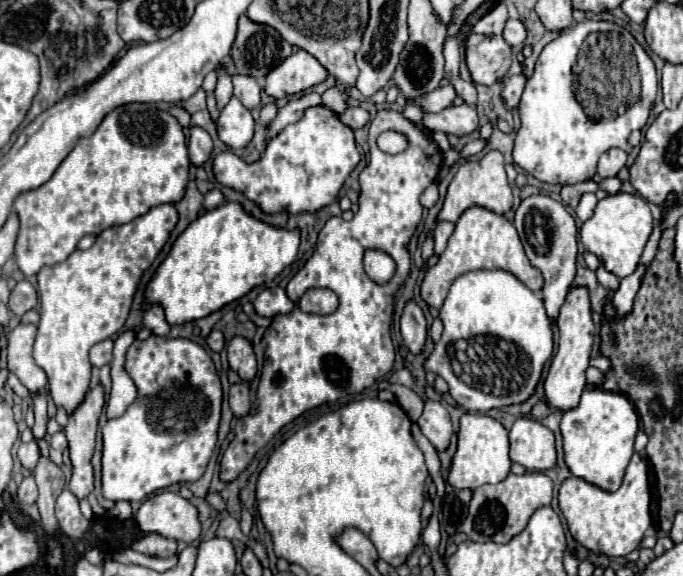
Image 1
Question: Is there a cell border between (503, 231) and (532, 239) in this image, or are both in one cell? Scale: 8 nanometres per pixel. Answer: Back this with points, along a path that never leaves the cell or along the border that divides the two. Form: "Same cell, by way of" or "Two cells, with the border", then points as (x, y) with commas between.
Two cells, with the border (513, 222), (518, 236), (524, 245), (524, 250), (530, 264), (542, 273), (544, 285), (540, 294)

